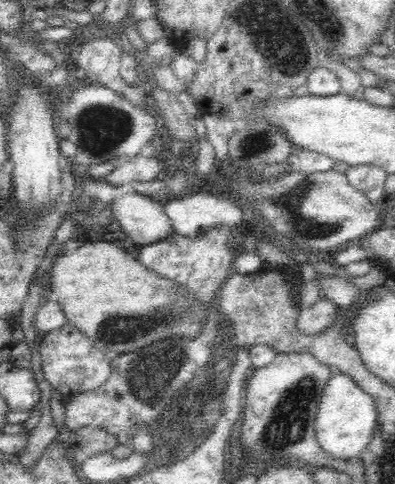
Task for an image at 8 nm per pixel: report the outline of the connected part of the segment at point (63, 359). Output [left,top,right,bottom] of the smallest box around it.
[37,322,111,403]

